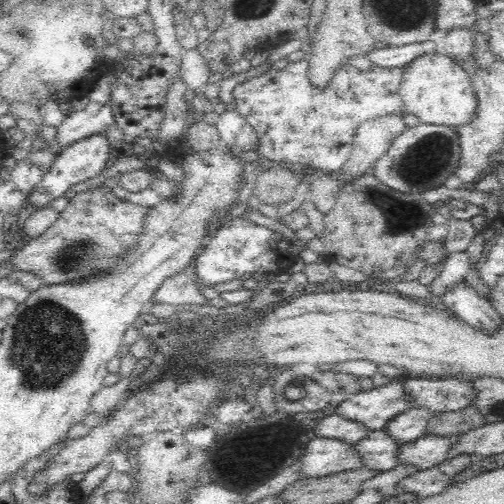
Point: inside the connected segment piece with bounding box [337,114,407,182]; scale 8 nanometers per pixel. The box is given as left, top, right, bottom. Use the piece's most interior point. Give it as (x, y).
(372, 138)

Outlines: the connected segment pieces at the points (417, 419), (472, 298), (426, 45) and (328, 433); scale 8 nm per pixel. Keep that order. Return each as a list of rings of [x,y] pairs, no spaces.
[[[412,406],[394,416],[383,430],[394,442],[404,445],[428,435],[426,428],[428,428],[430,418],[439,414],[440,412],[432,412],[427,408]]]
[[[465,280],[454,284],[453,288],[448,288],[440,298],[455,316],[476,328],[496,332],[502,326],[502,316],[492,307],[492,303],[485,298],[480,300],[474,295]]]
[[[433,41],[389,47],[378,45],[378,47],[371,50],[366,57],[372,65],[386,68],[405,67],[408,66],[414,58],[435,52],[435,50],[436,44]]]
[[[330,410],[321,415],[314,434],[317,438],[338,439],[354,445],[366,438],[370,431],[364,425],[348,421],[348,418],[342,418]]]

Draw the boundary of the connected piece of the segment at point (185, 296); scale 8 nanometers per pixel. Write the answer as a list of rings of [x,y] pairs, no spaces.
[[[183,271],[169,276],[155,292],[154,299],[166,304],[206,304],[209,301],[200,293],[191,276]]]

